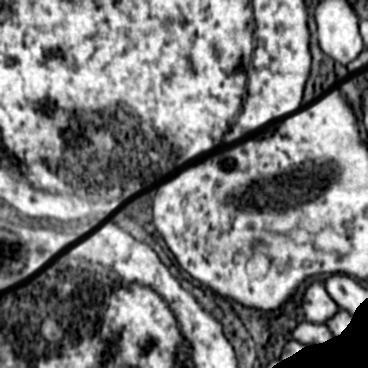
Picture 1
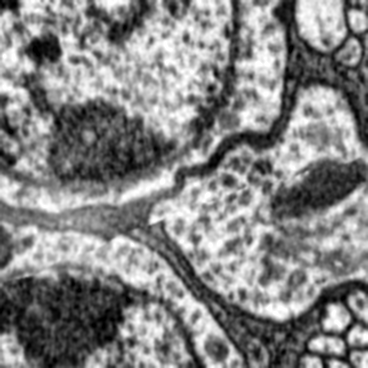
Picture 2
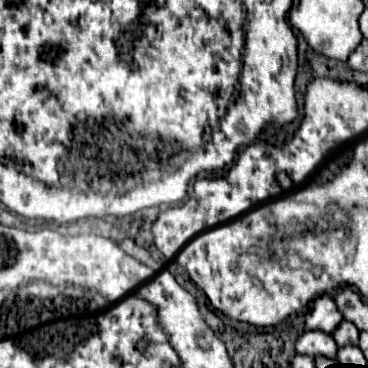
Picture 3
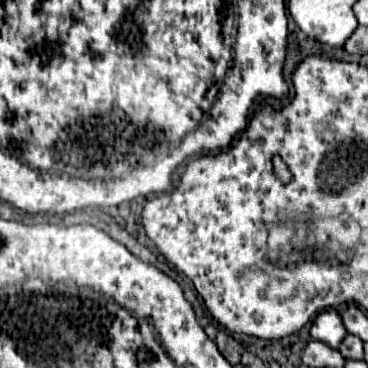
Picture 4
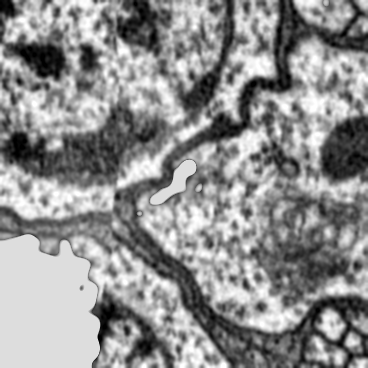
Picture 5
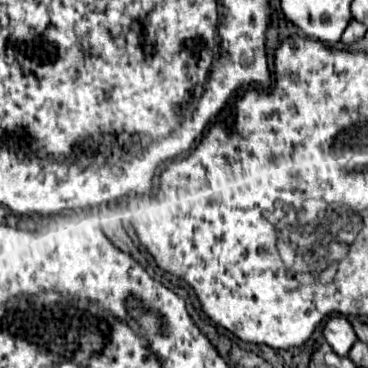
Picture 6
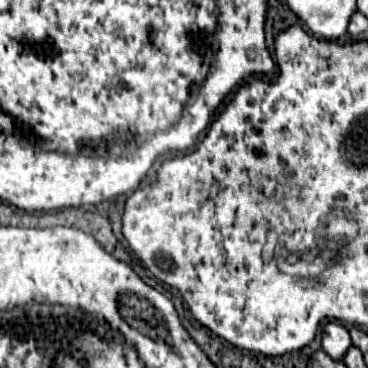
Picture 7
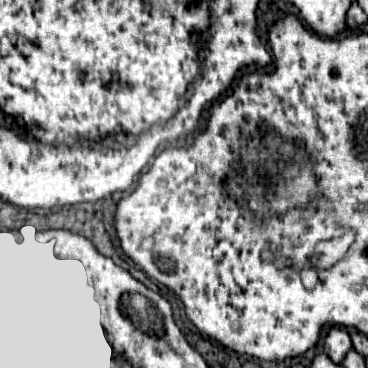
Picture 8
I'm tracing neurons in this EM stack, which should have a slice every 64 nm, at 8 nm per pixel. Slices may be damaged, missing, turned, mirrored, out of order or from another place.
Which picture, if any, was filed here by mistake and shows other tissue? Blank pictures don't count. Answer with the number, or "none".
none

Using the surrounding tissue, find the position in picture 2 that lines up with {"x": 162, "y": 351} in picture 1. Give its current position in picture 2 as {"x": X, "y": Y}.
{"x": 176, "y": 359}

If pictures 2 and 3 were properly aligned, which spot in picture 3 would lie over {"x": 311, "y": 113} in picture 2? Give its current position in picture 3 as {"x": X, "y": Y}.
{"x": 327, "y": 127}

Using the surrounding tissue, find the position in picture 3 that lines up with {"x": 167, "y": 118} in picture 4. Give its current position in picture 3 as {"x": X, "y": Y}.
{"x": 172, "y": 128}

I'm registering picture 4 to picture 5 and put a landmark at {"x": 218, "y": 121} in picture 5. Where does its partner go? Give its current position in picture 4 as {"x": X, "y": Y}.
{"x": 218, "y": 130}

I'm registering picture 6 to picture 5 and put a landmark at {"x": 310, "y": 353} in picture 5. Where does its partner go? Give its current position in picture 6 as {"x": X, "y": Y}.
{"x": 316, "y": 360}

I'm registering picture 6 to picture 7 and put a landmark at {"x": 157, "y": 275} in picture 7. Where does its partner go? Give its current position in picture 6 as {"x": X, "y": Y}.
{"x": 163, "y": 273}

